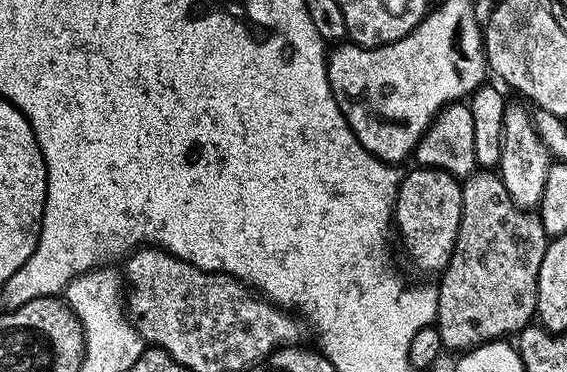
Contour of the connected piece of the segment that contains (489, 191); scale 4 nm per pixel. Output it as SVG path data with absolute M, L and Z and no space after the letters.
M495 170L473 171L463 180L461 195L461 227L448 266L439 276L441 279L436 293L438 309L434 324L440 334L441 348L448 350L449 347L455 353L464 353L482 343L515 336L533 322L538 293L538 269L542 269L542 257L550 242L539 214L519 207Z

